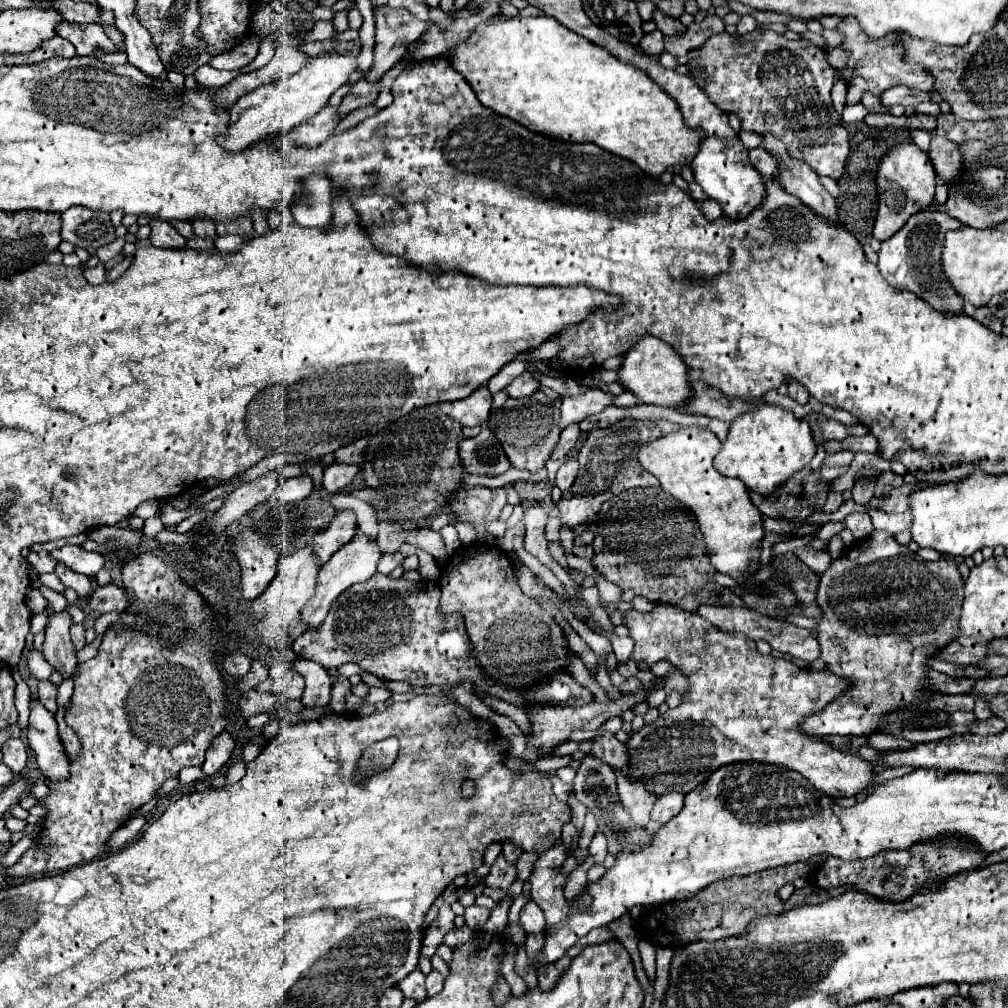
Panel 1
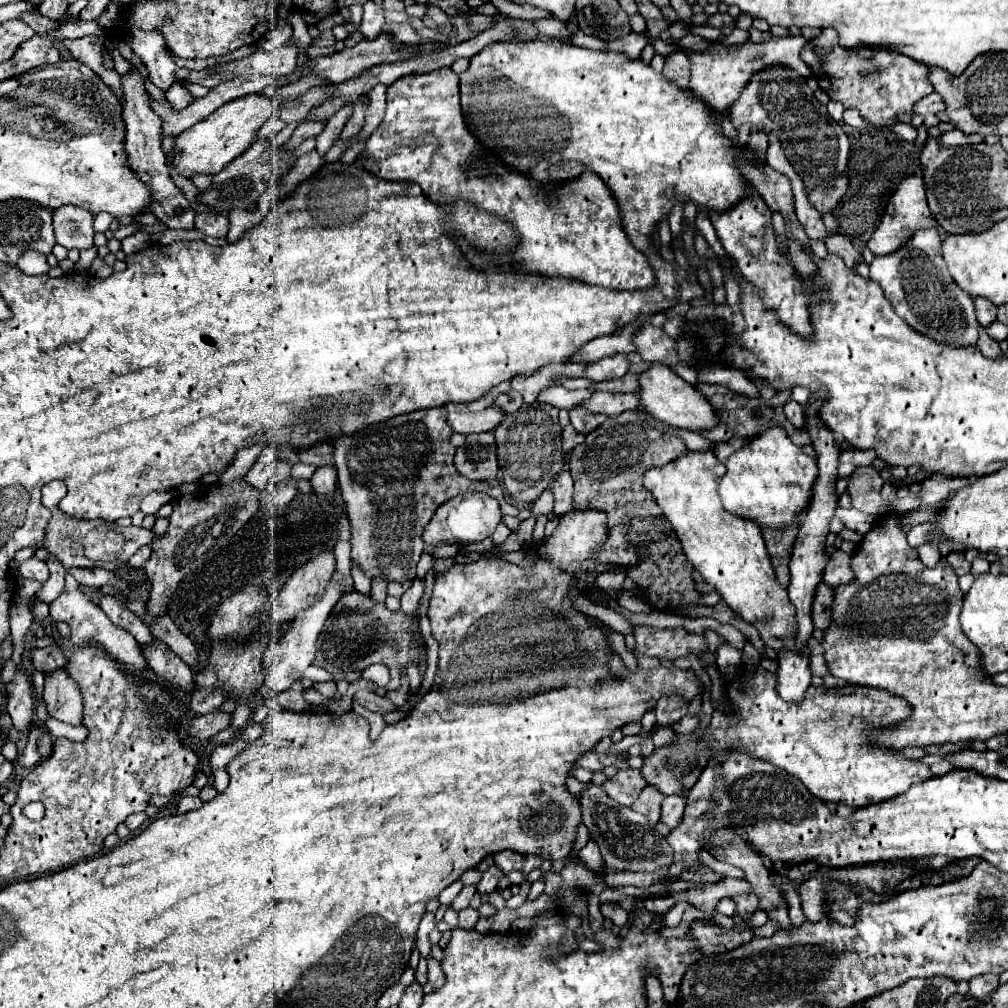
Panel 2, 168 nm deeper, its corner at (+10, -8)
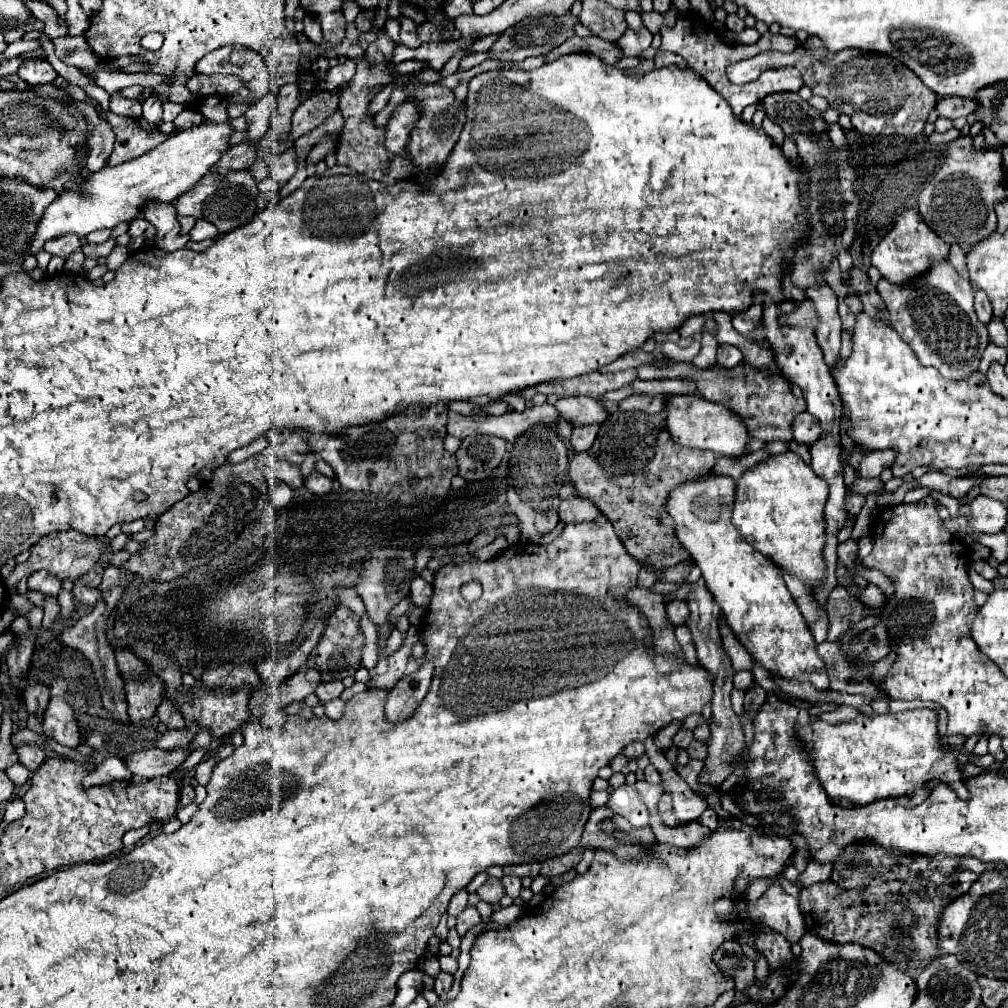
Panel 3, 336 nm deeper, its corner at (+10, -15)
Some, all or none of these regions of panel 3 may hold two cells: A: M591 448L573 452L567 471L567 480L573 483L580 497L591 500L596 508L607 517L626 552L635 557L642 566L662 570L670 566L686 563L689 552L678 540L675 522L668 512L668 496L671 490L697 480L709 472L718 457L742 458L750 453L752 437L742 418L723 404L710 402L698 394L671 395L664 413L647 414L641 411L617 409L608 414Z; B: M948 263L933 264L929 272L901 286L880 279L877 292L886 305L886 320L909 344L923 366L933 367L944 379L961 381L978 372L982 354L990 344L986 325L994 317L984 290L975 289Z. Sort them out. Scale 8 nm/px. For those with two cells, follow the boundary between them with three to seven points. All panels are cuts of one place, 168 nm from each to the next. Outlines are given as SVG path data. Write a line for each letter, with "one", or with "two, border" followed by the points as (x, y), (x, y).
A: two, border (665, 412), (668, 433), (677, 443), (691, 448), (710, 450), (717, 457)
B: two, border (975, 289), (973, 291), (974, 314), (986, 324)

